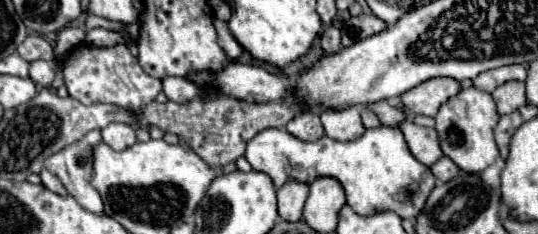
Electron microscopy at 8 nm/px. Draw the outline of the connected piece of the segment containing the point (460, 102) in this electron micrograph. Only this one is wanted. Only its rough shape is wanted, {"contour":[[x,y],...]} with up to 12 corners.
{"contour":[[474,87],[436,115],[440,149],[466,173],[500,157],[500,115]]}

